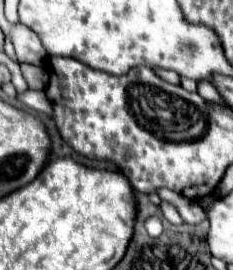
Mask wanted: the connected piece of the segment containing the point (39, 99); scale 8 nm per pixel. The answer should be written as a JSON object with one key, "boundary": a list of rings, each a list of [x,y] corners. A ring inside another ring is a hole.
{"boundary":[[[27,91],[27,93],[21,93],[19,95],[19,101],[23,103],[23,107],[27,107],[27,109],[33,109],[33,111],[37,111],[37,113],[43,113],[43,115],[47,115],[49,119],[53,119],[53,105],[51,105],[51,101],[47,99],[47,95],[45,95],[45,91]]]}

